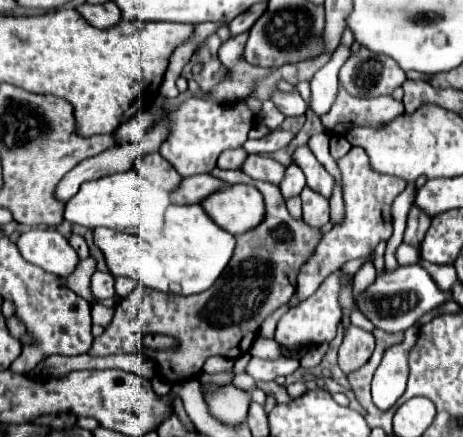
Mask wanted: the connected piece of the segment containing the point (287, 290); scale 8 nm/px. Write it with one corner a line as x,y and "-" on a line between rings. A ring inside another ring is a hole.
215,167
213,177
223,179
229,185
243,183
257,187
267,203
267,219
255,227
255,231
237,235
235,255
227,265
227,271
215,281
215,287
189,297
163,295
161,291
137,285
127,297
123,297
115,315
101,337
97,337
89,349
93,357
133,353
143,355
141,337
145,333
163,333
179,339
179,347
171,351
145,351
155,363
155,371
163,381
183,383
201,373
203,361
211,355
223,355
227,359
237,359
247,353
257,337
261,323
279,307
287,305
297,287
297,275
301,267
315,253
317,243
323,233
319,227
307,225
303,219
295,219
283,201
277,185
255,181
243,171
223,171
-
109,341
109,343
107,343
-
115,341
115,343
113,343

